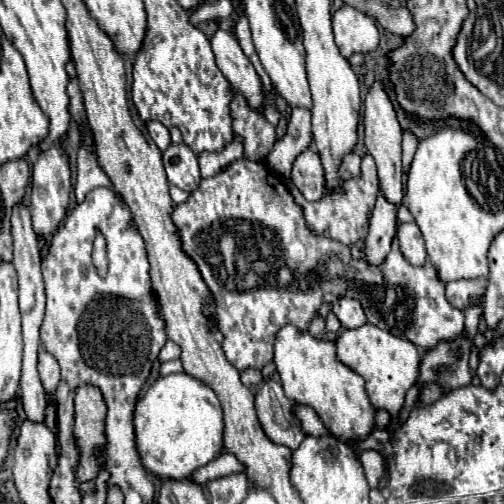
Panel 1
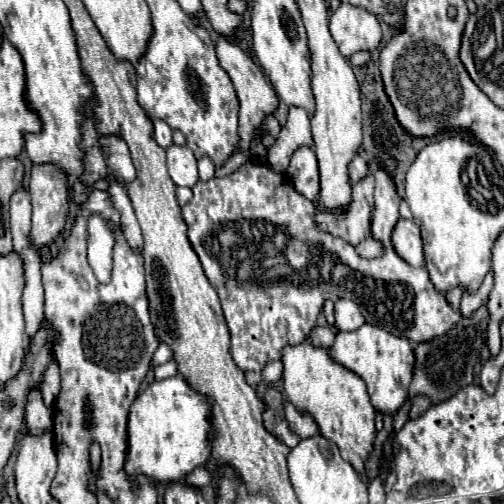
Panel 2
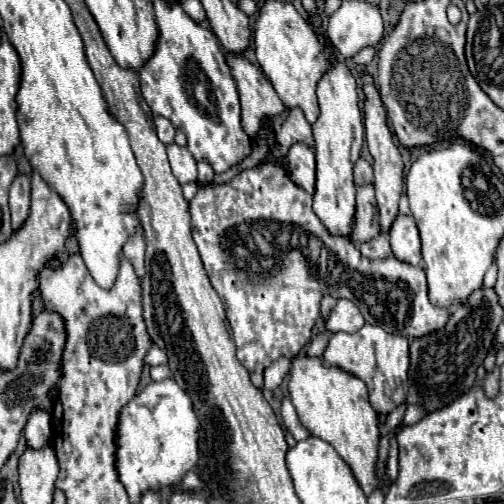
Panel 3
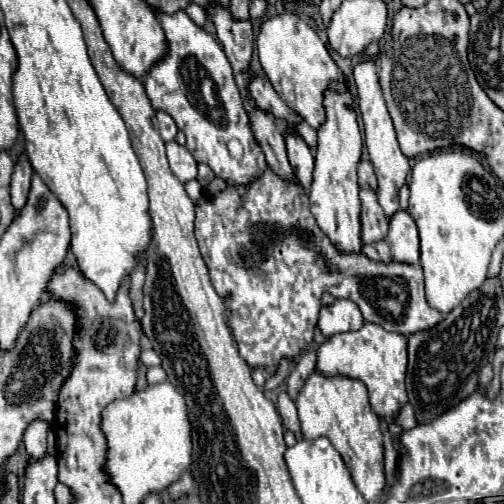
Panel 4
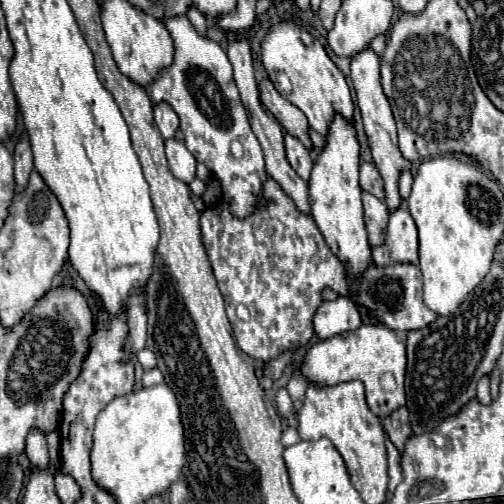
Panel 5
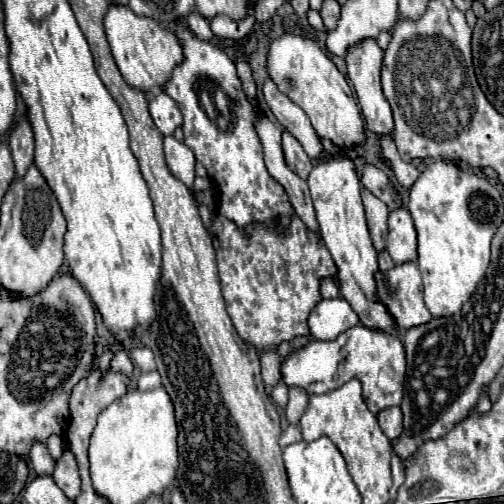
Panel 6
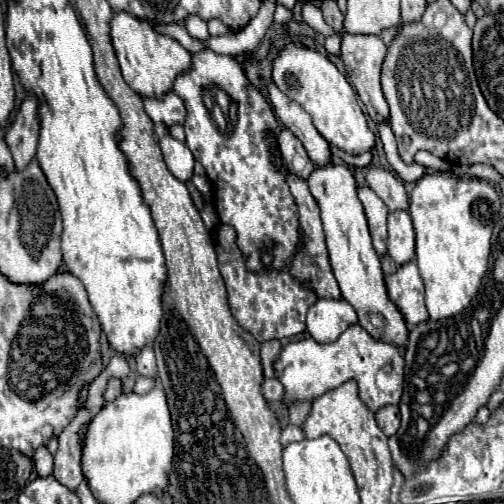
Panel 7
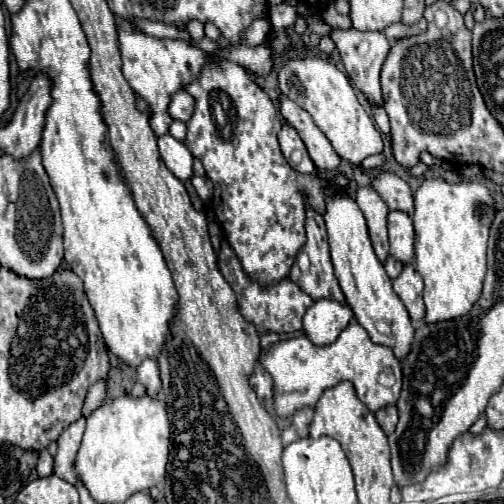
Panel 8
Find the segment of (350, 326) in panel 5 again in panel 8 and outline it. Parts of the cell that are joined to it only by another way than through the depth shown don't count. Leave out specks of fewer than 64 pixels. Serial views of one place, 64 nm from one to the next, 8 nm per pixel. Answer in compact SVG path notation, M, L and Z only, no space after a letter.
M316 300L304 314L304 332L314 344L326 346L340 336L352 318L354 314L348 304L340 304L336 300Z

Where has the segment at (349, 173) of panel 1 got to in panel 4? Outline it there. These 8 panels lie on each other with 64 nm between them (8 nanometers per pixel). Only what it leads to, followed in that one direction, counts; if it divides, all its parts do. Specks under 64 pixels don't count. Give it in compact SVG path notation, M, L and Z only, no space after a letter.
M362 160L358 164L358 184L360 184L360 188L376 190L376 176L374 176L374 168L370 162Z

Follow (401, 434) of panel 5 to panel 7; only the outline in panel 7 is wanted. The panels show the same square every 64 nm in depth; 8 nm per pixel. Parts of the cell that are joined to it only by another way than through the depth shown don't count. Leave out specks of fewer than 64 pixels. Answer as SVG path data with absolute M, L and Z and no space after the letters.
M398 406L380 408L380 412L376 412L376 422L378 422L380 430L386 436L394 436L396 430L400 428L400 410L398 410Z

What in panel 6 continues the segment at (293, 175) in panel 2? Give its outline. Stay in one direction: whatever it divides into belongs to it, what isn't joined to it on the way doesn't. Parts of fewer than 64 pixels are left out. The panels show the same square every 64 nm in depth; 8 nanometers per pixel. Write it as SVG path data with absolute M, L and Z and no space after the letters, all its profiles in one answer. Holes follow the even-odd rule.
M284 132L282 134L282 148L284 148L284 158L286 158L286 164L300 176L300 178L308 178L310 170L312 170L312 160L308 158L308 154L304 152L304 148L300 146L300 142L290 134L290 132ZM298 162L304 164L302 170L298 170Z

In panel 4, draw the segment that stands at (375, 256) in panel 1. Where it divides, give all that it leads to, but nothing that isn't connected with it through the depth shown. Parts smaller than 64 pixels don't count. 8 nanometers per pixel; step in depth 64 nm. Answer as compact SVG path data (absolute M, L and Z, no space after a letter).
M364 60L354 68L354 80L358 86L358 100L360 100L360 112L362 112L362 122L364 122L364 138L366 138L366 146L376 170L376 178L378 178L378 202L386 214L386 218L392 218L398 212L398 190L404 186L408 172L410 172L410 164L408 158L402 154L396 134L394 134L394 126L390 120L390 114L386 110L384 98L382 98L382 90L378 84L378 70L374 60Z

